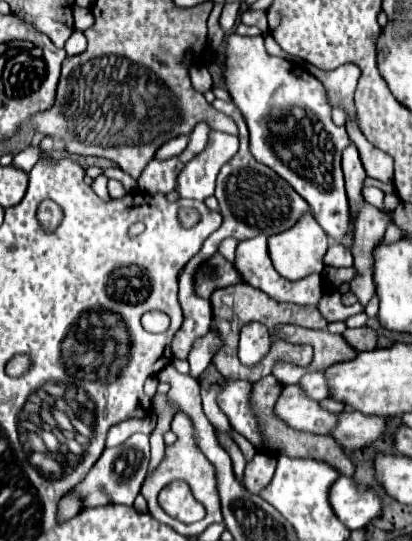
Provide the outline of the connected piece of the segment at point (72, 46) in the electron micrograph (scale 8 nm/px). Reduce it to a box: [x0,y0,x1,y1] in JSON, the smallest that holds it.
[64,31,86,55]

